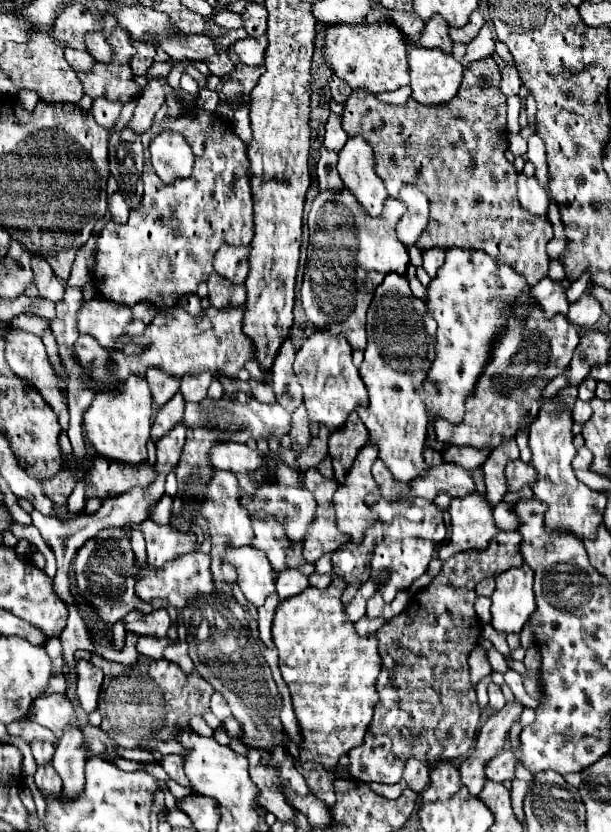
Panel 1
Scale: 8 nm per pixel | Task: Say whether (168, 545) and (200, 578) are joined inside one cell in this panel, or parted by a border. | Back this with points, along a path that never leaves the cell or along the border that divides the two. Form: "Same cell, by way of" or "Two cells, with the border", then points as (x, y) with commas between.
Two cells, with the border (147, 568), (159, 571), (164, 568), (164, 565), (171, 563), (178, 557), (197, 550)

